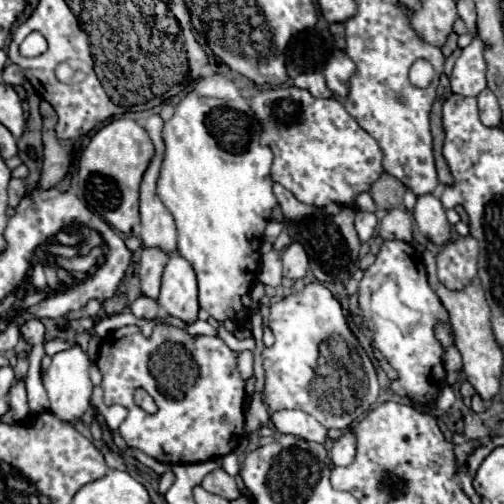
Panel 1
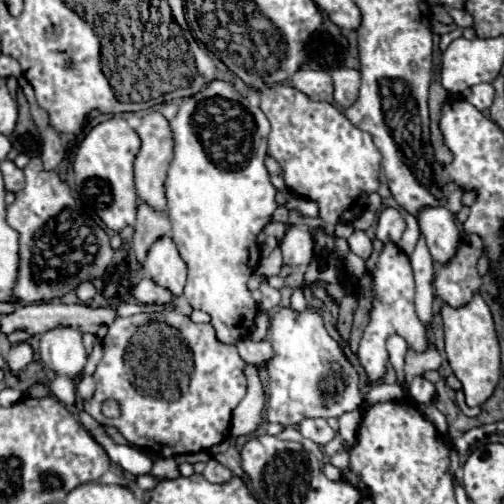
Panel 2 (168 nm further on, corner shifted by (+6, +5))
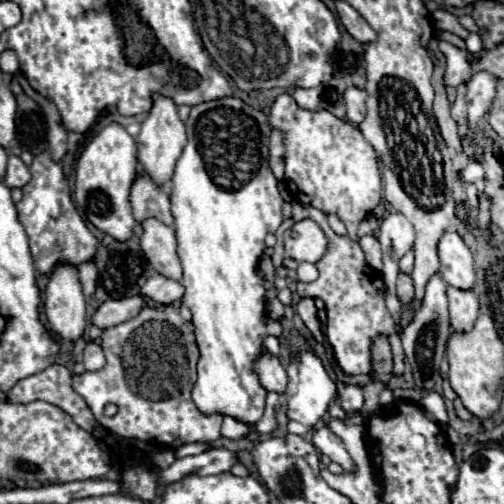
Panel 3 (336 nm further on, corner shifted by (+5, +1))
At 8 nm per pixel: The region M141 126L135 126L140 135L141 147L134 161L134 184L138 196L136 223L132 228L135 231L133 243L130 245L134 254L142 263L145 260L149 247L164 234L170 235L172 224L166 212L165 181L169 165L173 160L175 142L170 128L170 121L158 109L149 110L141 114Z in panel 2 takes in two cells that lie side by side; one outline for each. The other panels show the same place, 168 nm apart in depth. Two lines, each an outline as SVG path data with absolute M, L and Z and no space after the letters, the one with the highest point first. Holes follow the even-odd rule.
M158 109L141 114L141 126L135 126L141 147L134 161L134 184L139 202L148 202L157 211L166 211L165 181L173 160L175 142L170 121Z
M139 202L136 211L136 223L132 228L135 231L133 243L130 245L134 254L142 263L145 260L149 247L164 234L170 235L172 224L166 211L157 211L148 202Z

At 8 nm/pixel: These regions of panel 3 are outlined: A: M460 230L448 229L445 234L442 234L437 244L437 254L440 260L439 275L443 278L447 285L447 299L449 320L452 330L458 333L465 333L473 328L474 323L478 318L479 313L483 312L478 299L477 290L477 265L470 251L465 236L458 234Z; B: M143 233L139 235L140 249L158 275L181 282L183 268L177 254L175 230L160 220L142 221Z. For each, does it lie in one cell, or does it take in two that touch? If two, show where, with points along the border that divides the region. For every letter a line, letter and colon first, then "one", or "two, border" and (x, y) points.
A: two, border (447, 285), (454, 285), (462, 289), (474, 288)
B: one

